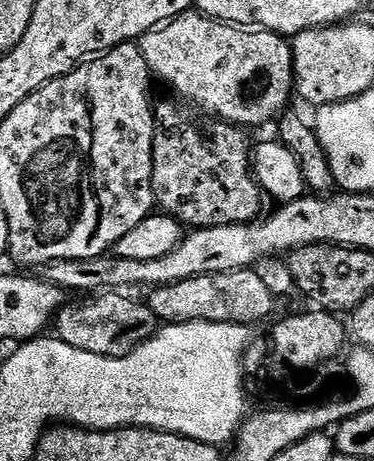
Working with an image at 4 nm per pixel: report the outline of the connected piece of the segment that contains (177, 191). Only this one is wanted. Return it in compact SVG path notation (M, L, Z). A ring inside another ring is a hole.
M165 103L159 107L159 133L153 136L153 194L160 210L164 214L172 215L189 229L200 229L203 227L218 227L219 225L231 225L232 223L252 223L262 214L261 199L263 200L263 190L261 184L257 182L254 172L251 170L251 147L249 151L249 139L244 130L236 123L226 123L223 119L218 119L209 113L197 113L192 115L188 111L188 106L177 103Z

